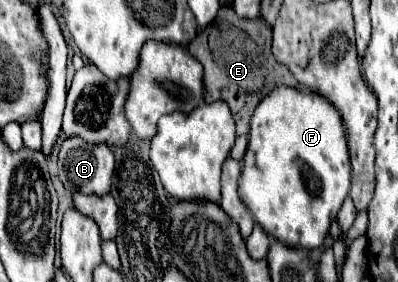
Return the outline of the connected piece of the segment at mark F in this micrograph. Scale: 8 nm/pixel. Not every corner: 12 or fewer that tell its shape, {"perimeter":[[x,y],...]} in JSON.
{"perimeter":[[278,86],[238,192],[266,234],[318,248],[350,192],[338,110]]}

